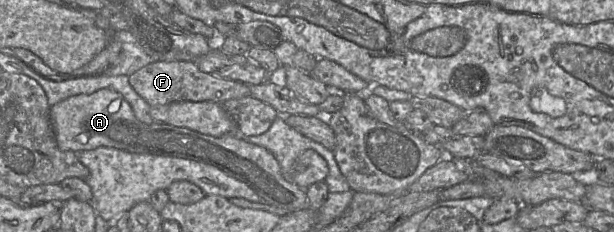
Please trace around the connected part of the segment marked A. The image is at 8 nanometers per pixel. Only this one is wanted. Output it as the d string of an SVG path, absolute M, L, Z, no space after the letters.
M100 89L92 94L68 97L50 107L50 119L58 147L79 152L110 147L131 153L184 158L212 165L227 175L245 183L264 203L294 212L308 208L305 190L287 181L274 155L239 134L213 137L184 127L139 121L130 104L116 91Z

